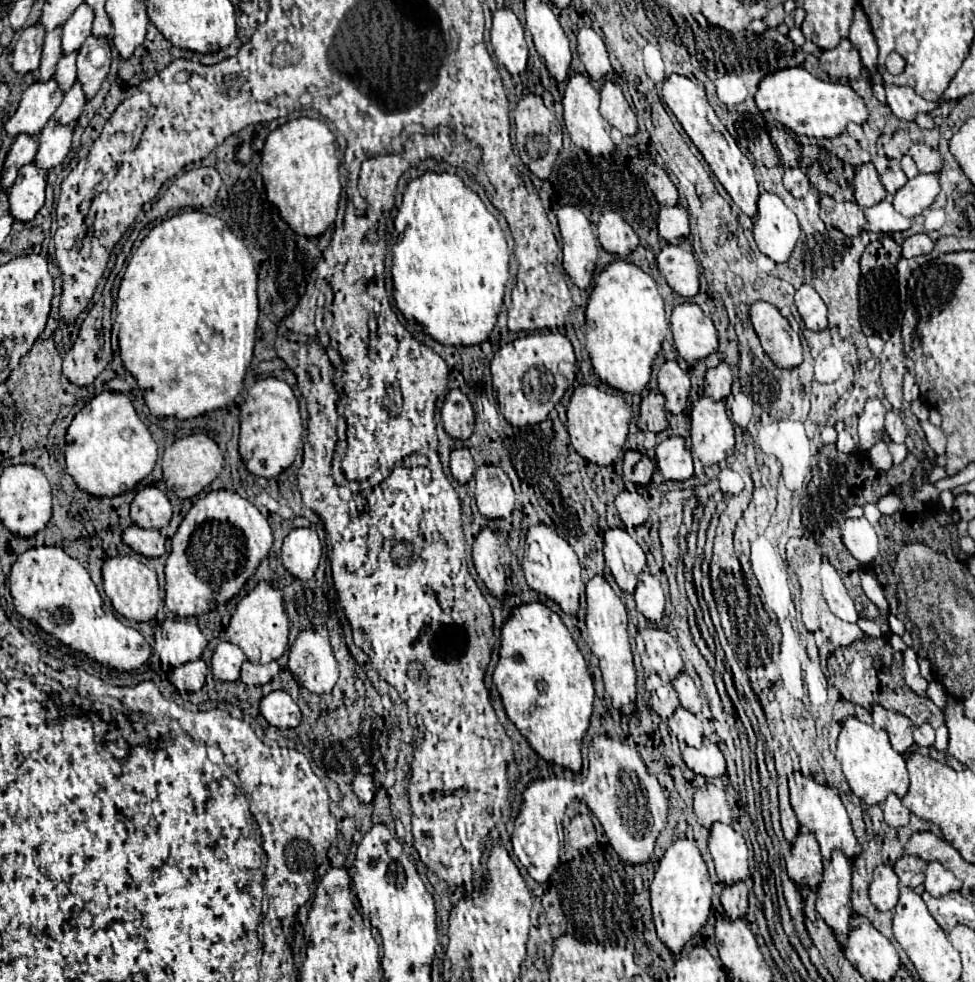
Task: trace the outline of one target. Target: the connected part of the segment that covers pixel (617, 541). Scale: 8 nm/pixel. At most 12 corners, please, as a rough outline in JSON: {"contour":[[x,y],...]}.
{"contour":[[625,529],[605,531],[605,563],[633,593],[645,553]]}

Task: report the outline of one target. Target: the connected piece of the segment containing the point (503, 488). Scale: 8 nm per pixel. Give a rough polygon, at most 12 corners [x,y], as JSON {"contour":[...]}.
{"contour":[[497,465],[475,471],[477,509],[487,519],[509,517],[515,493]]}

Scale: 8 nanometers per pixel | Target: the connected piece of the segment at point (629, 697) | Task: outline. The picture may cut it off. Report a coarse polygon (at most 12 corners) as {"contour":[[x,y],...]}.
{"contour":[[603,575],[587,581],[587,645],[613,707],[635,711],[627,609]]}

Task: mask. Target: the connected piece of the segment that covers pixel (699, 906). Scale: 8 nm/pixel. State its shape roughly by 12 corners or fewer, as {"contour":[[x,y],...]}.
{"contour":[[673,841],[649,891],[673,953],[705,925],[711,879],[693,841]]}

